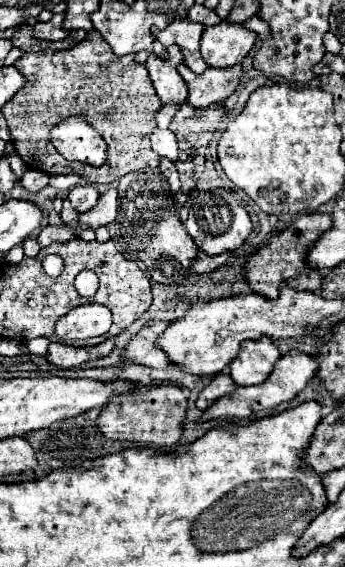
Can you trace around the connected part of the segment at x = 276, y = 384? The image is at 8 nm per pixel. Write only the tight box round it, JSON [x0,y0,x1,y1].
[201,350,317,420]

